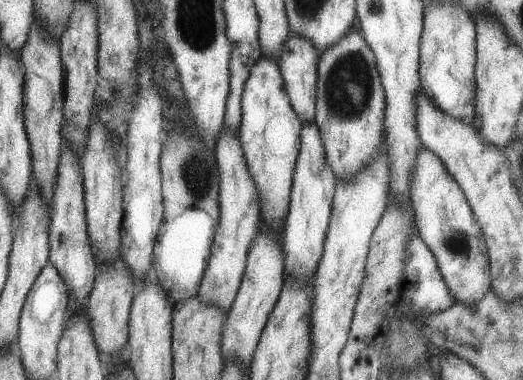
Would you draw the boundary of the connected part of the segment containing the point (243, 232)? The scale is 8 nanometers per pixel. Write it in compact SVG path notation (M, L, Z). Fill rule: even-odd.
M225 126L221 127L214 151L215 165L219 173L219 193L217 193L219 219L217 219L217 231L212 237L210 254L207 257L207 265L205 265L196 296L199 303L215 305L223 311L229 311L239 289L243 271L245 271L251 239L257 232L259 201L257 201L255 182L251 179L245 159L243 159L238 135Z

